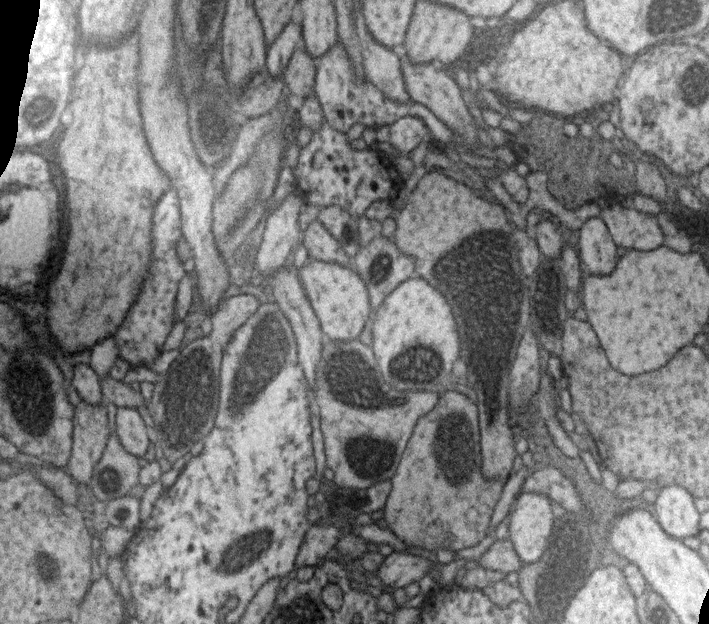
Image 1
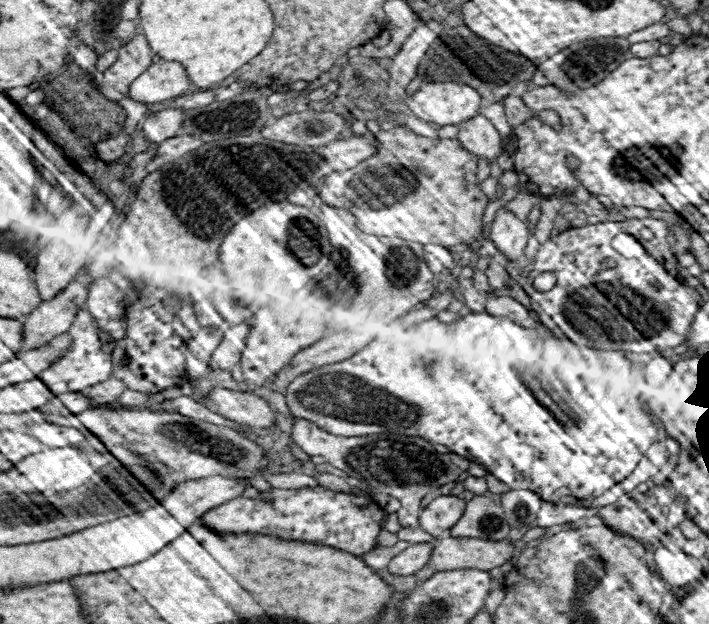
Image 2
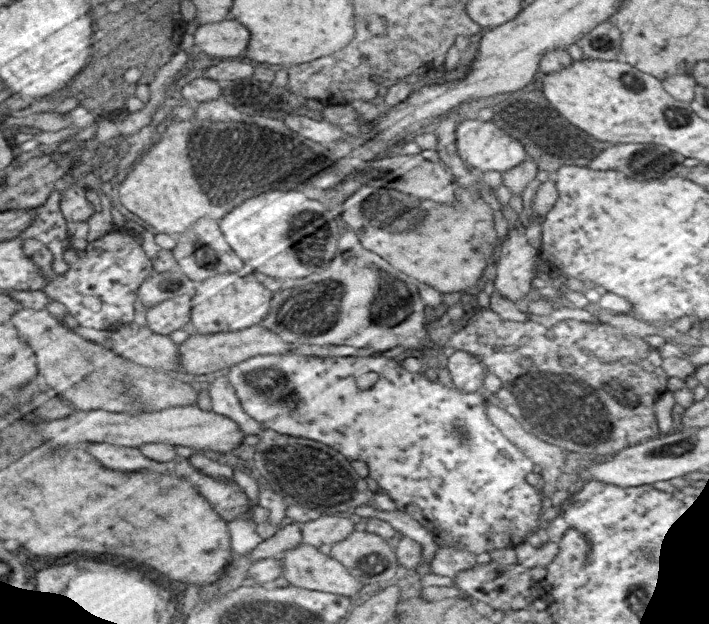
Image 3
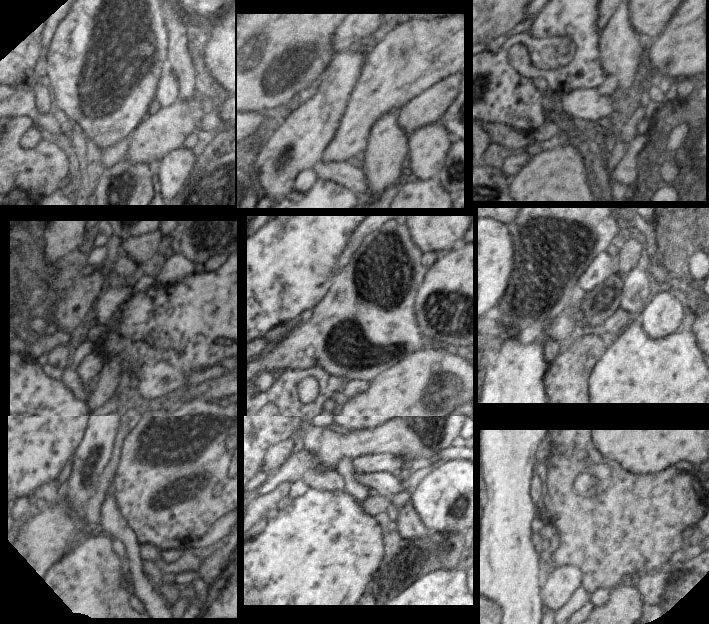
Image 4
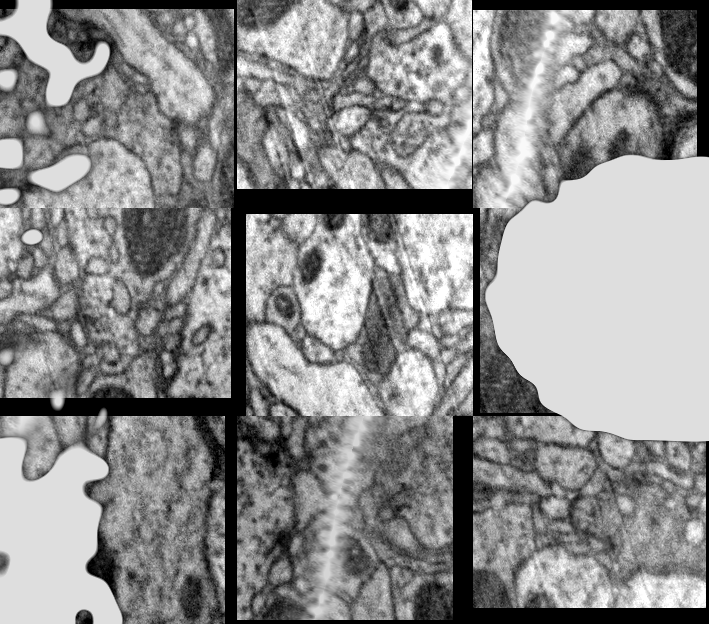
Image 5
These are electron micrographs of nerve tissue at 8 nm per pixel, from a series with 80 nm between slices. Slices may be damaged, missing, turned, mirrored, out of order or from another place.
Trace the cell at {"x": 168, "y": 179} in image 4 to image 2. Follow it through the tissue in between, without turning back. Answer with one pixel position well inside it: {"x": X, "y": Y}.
{"x": 442, "y": 513}

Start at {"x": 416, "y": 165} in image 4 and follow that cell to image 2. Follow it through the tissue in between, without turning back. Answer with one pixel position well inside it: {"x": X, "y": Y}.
{"x": 228, "y": 351}

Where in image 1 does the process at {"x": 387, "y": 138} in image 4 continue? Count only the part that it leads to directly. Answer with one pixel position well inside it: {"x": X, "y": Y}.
{"x": 288, "y": 291}

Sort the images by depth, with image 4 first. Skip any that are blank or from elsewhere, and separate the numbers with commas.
4, 5, 3, 1, 2

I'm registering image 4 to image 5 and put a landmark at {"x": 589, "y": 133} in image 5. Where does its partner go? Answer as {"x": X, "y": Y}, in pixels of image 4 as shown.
{"x": 255, "y": 90}

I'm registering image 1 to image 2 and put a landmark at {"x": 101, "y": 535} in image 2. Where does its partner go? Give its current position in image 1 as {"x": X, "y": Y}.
{"x": 170, "y": 93}

